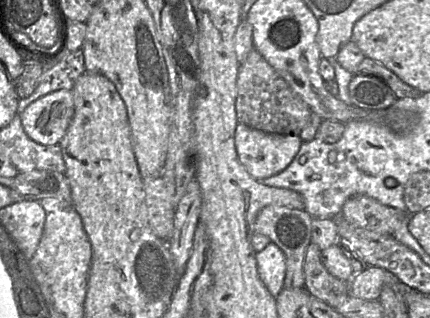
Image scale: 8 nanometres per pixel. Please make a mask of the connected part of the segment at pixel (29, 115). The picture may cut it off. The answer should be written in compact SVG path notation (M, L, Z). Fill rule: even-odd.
M58 90L37 99L18 115L25 133L31 140L51 146L60 143L73 114L71 90Z

